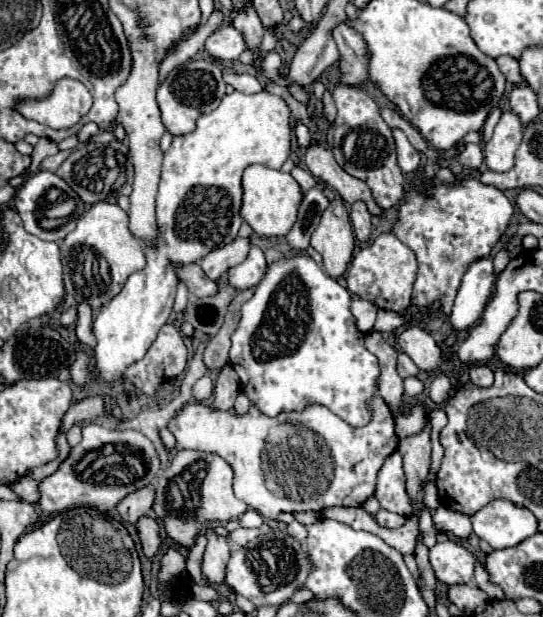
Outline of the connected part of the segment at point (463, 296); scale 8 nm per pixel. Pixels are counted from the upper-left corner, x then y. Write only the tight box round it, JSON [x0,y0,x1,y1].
[449,258,493,330]

